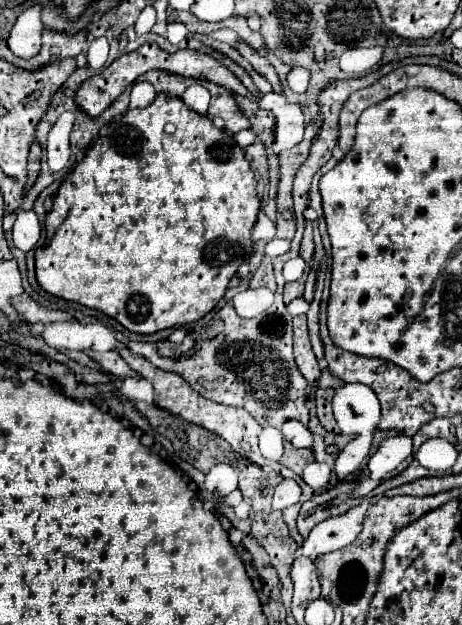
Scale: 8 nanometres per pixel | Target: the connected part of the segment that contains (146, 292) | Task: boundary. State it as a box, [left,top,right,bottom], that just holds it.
[36,94,260,334]

